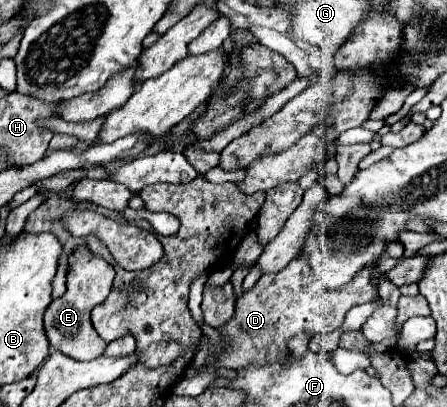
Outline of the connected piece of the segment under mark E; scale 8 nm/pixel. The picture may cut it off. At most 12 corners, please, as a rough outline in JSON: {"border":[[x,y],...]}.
{"border":[[79,247],[67,291],[43,315],[47,339],[77,361],[107,343],[89,311],[109,295],[113,267]]}

